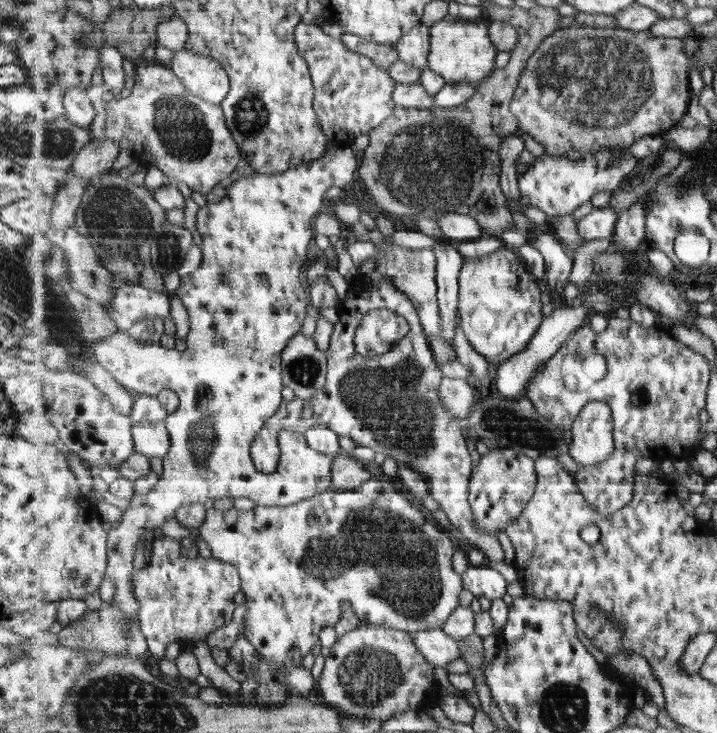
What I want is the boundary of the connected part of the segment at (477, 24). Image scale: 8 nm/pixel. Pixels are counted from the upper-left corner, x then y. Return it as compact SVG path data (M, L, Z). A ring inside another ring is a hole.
M447 15L430 28L431 44L427 68L444 76L447 84L469 83L479 87L495 68L498 48L493 44L486 20L459 19Z

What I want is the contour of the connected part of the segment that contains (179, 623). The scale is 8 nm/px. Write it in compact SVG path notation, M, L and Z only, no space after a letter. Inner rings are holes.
M159 535L154 537L147 551L151 551L151 560L146 562L144 568L135 571L131 580L133 580L133 594L140 604L139 614L143 635L147 637L149 644L149 662L155 663L165 658L165 648L168 644L174 642L193 650L195 642L205 641L211 632L227 626L233 620L235 596L241 592L242 576L237 566L213 556L189 559L186 554L182 554L182 541L171 536L163 535L163 542Z

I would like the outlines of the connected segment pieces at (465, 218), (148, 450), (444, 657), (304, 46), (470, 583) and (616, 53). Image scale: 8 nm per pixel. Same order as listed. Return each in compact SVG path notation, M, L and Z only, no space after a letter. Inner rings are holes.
M459 213L439 215L436 218L436 222L439 230L443 232L443 236L449 239L470 242L480 239L484 234L479 222L469 215Z
M143 421L133 427L136 450L148 457L164 458L172 447L166 421Z
M429 629L411 634L419 652L435 666L446 667L462 658L459 641L442 629Z
M301 21L296 28L296 43L305 60L309 60L315 85L313 110L317 112L319 126L330 142L329 148L351 147L355 138L369 135L394 114L397 83L389 71L380 69L368 56L353 52L340 39L325 34L320 24Z
M468 565L463 573L464 589L469 590L476 598L484 597L489 601L502 600L507 594L507 580L499 570L488 566Z
M564 27L557 29L551 36L548 36L535 51L535 54L528 60L528 65L523 71L511 101L510 111L518 120L518 131L527 134L552 155L566 155L569 151L578 152L599 152L605 147L613 146L616 149L625 149L643 136L663 136L680 126L683 116L687 114L687 106L691 100L691 88L689 86L689 56L685 54L683 39L664 38L653 36L649 30L631 31L621 27L614 28L593 28Z

